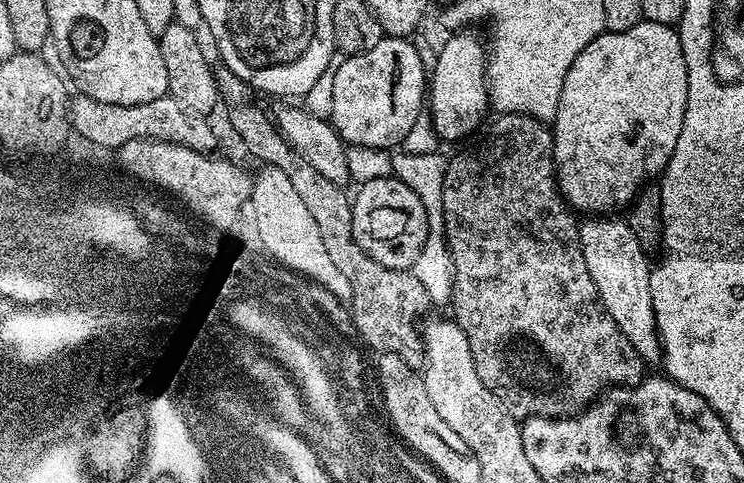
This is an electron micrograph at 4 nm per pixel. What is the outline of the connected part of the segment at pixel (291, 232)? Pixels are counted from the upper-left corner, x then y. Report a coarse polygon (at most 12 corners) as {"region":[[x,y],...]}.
{"region":[[280,168],[255,173],[250,216],[276,264],[351,301],[350,281]]}

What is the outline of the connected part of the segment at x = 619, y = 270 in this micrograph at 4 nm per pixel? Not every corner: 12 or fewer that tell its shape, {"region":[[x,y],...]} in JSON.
{"region":[[627,219],[580,224],[602,306],[645,362],[659,361],[649,253]]}

